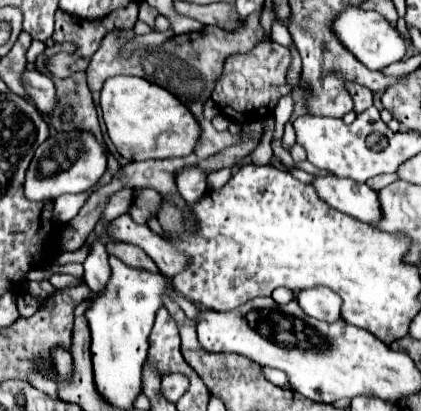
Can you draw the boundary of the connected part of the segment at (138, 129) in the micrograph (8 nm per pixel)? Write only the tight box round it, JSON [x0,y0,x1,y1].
[100,77,200,161]

